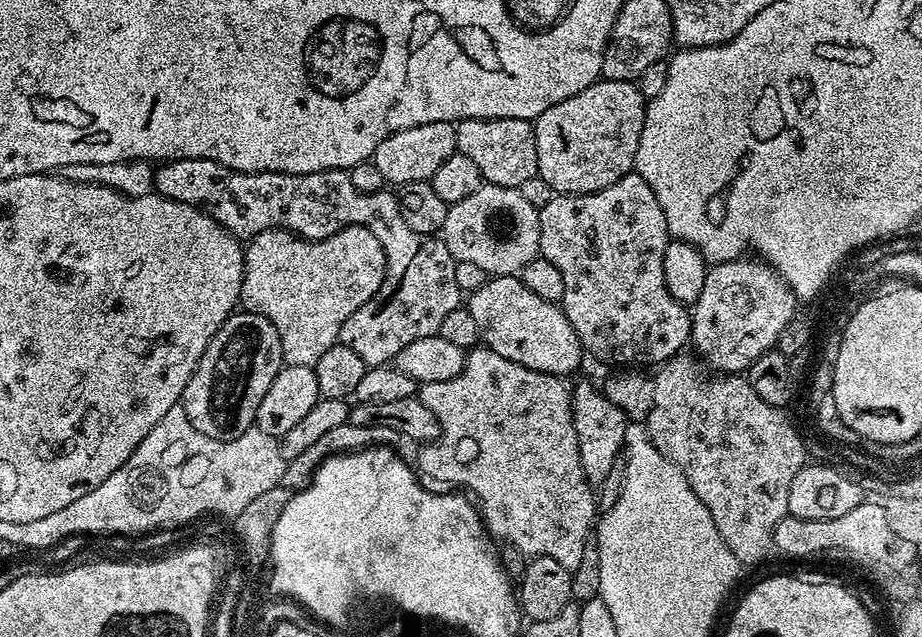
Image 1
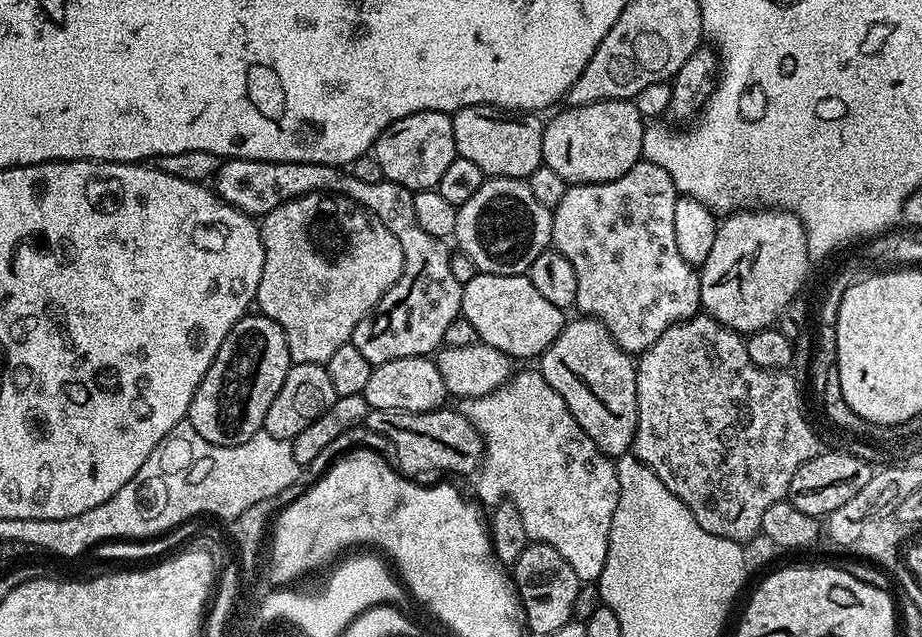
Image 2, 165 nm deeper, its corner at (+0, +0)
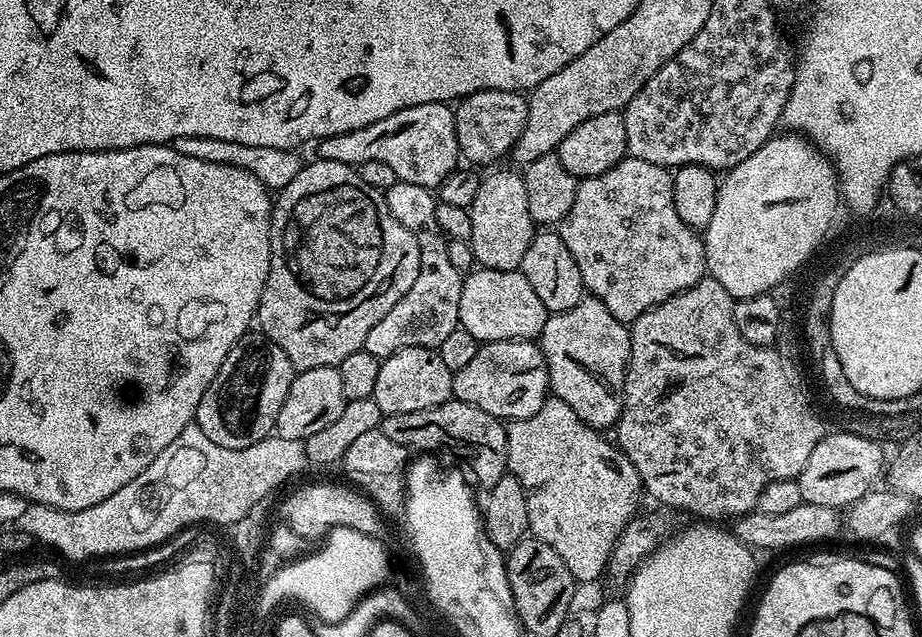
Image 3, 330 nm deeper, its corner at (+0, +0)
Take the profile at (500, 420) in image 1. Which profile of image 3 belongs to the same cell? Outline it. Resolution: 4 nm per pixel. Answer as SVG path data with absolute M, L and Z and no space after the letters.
M555 398L545 400L542 410L538 410L538 414L533 414L531 418L511 421L511 423L507 425L507 430L508 472L516 476L518 482L522 482L522 486L528 495L528 527L531 535L535 537L535 539L546 542L546 546L551 546L551 548L562 557L562 562L566 562L566 566L570 566L570 574L576 581L599 581L601 579L600 575L603 577L605 573L607 573L608 560L612 556L612 551L618 542L618 538L624 532L624 527L632 521L638 512L636 507L640 504L640 496L642 497L642 485L640 483L638 470L634 470L634 462L630 462L628 455L621 452L619 447L617 447L609 437L609 441L604 437L607 435L601 434L586 422L582 422L582 418L578 418L578 414L574 414L574 410L570 410L570 406L566 406L566 402Z

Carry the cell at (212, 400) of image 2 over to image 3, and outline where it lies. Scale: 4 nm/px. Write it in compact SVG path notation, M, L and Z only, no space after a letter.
M249 331L230 354L226 354L226 362L222 362L218 374L214 374L214 382L210 382L206 394L202 394L194 423L210 442L218 442L218 446L254 446L254 442L273 435L278 410L282 410L282 402L286 402L286 390L290 390L293 375L290 358L259 331Z

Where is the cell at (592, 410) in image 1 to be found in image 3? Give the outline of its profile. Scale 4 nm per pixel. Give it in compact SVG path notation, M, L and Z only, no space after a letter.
M585 298L565 312L551 313L538 343L548 363L548 387L582 422L597 430L611 429L624 409L624 376L628 373L629 325L623 324L595 298Z

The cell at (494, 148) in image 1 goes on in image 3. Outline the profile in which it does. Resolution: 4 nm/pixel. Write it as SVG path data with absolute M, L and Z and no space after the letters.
M482 90L469 96L455 105L456 137L461 157L472 166L492 164L509 155L512 147L522 134L522 126L526 126L526 110L528 101L521 93L506 90Z

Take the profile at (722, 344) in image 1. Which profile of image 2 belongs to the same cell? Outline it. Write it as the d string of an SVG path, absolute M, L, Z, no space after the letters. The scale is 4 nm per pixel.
M737 210L725 215L716 229L710 258L706 258L706 262L698 268L701 309L719 324L741 334L762 331L795 291L805 268L810 265L810 261L804 257L803 230L803 222L796 224L787 210Z

